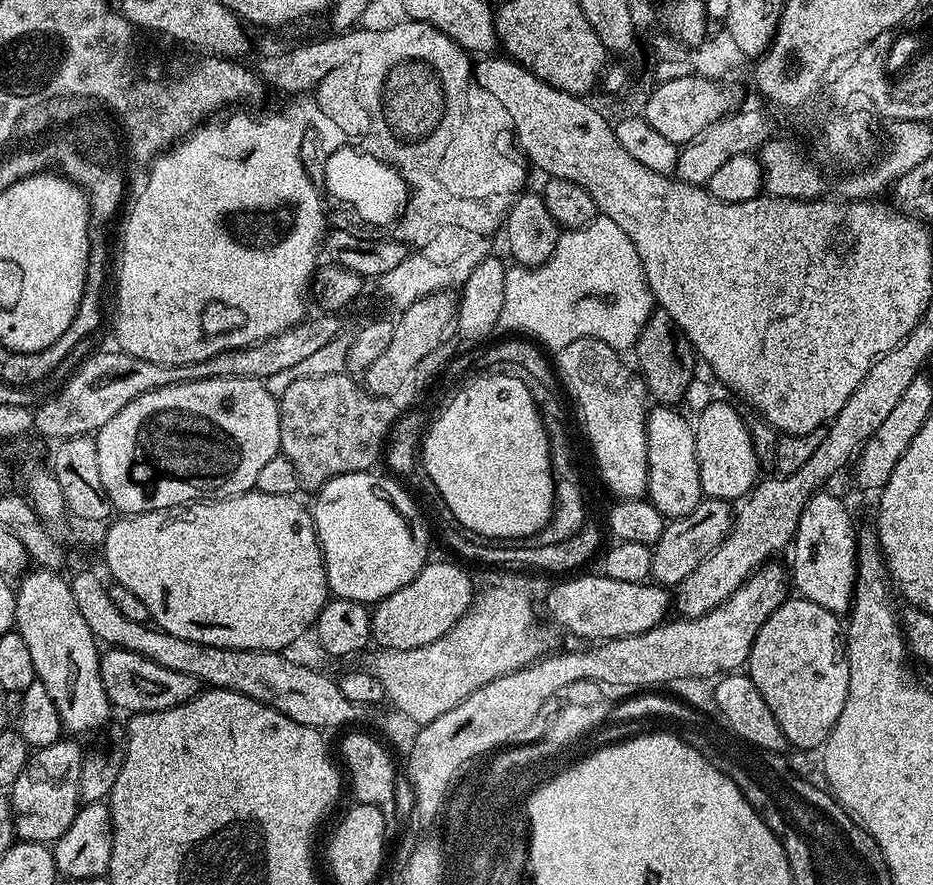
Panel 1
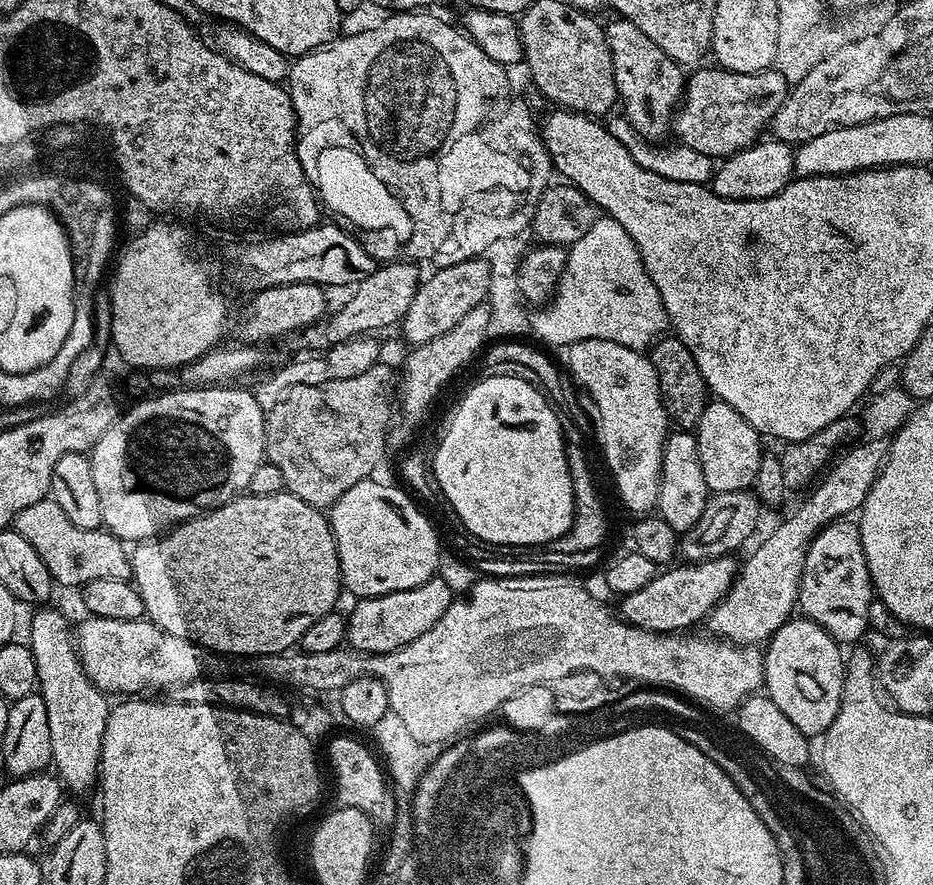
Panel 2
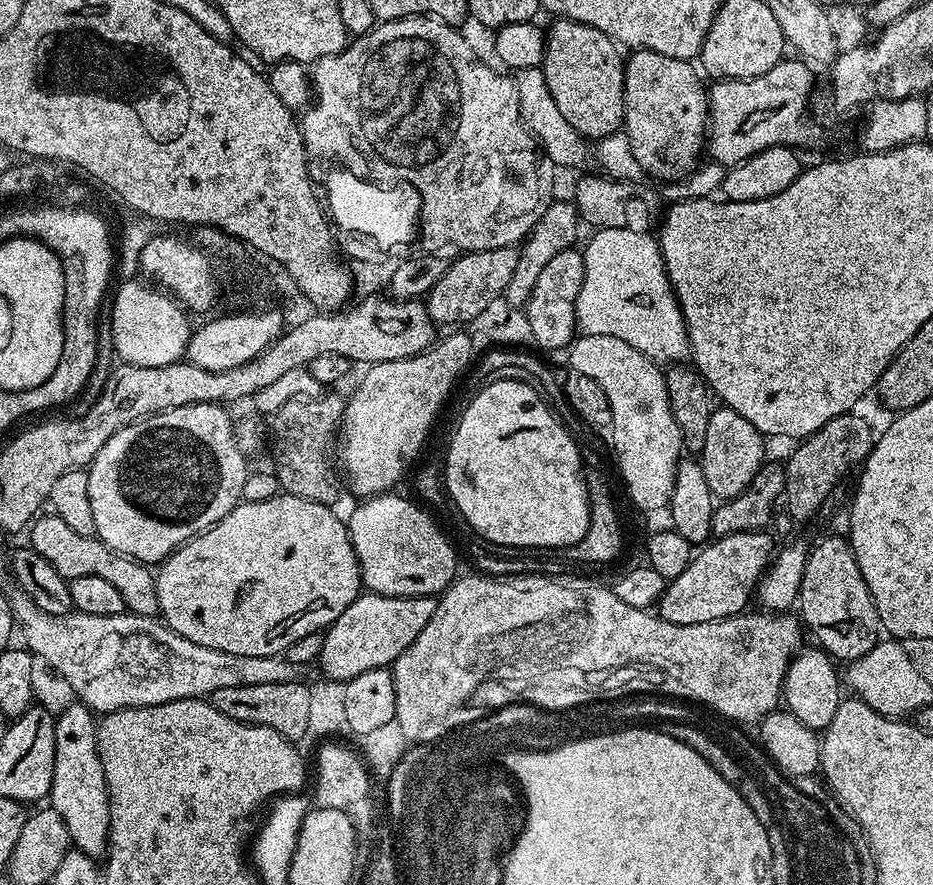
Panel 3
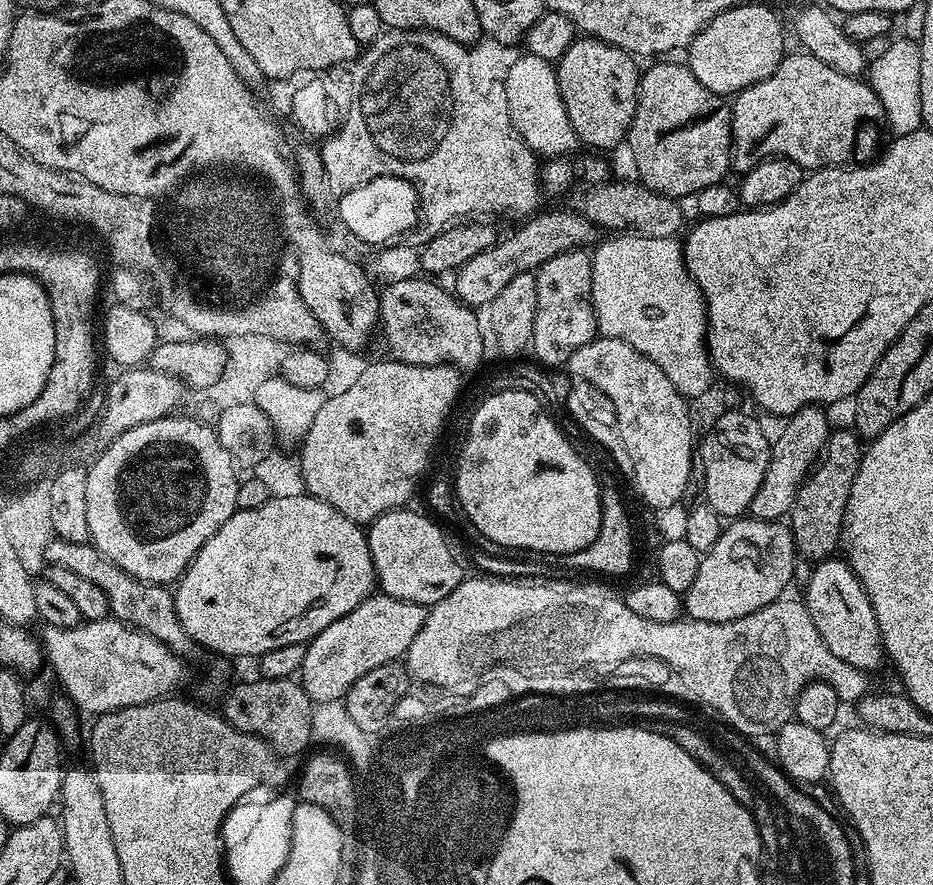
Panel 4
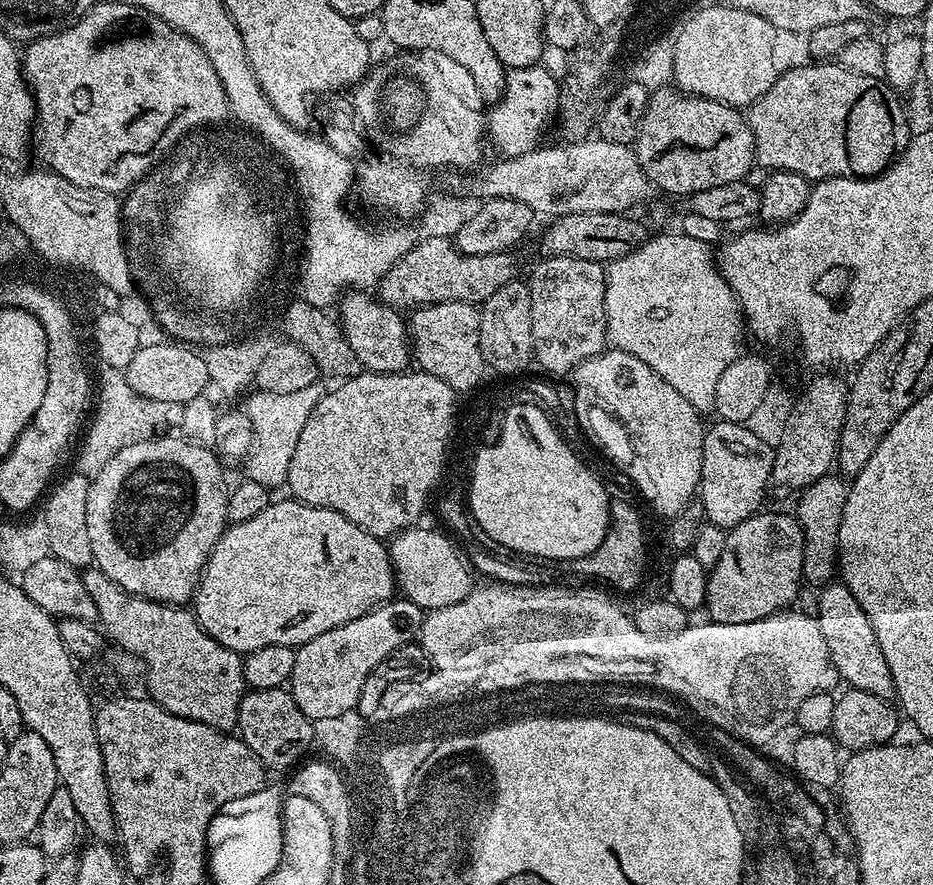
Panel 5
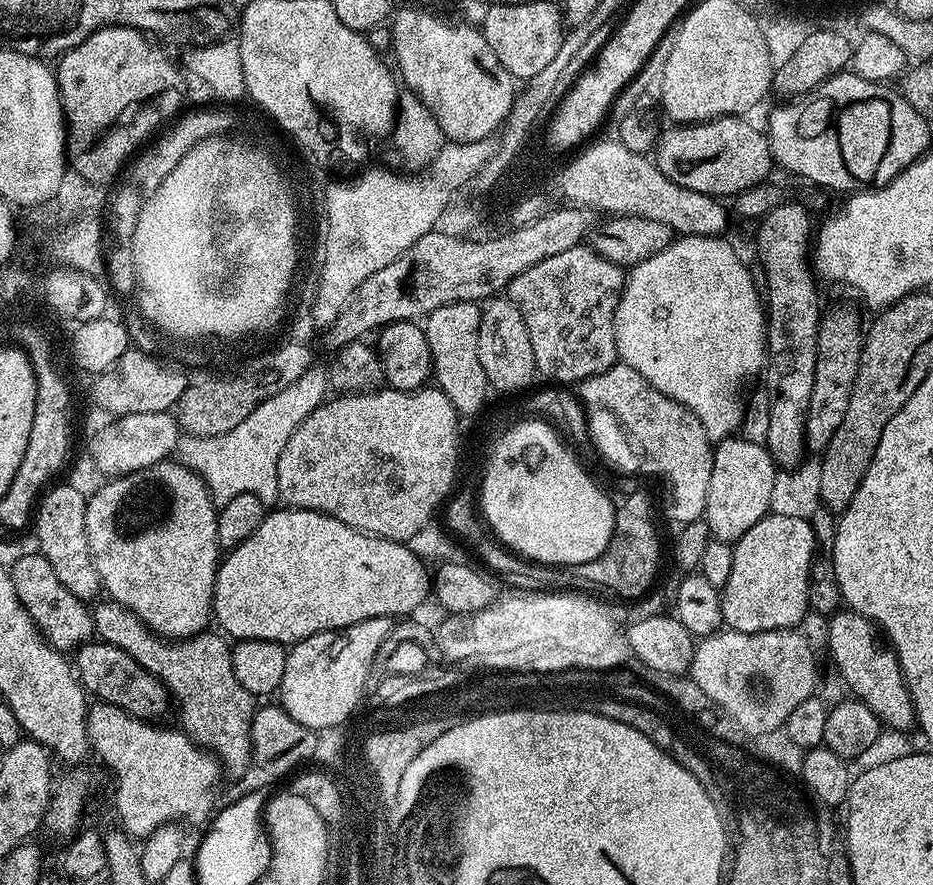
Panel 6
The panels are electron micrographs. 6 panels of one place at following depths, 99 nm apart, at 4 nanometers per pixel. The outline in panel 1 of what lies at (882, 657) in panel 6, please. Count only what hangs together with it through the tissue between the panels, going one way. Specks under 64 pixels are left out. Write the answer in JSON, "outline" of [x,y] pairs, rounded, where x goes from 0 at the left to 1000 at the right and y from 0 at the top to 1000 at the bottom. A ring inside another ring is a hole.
{"outline":[[[889,554],[874,556],[862,569],[855,585],[852,607],[847,616],[847,655],[859,675],[877,680],[885,689],[905,694],[917,672],[917,612],[920,600],[913,593],[909,574]]]}

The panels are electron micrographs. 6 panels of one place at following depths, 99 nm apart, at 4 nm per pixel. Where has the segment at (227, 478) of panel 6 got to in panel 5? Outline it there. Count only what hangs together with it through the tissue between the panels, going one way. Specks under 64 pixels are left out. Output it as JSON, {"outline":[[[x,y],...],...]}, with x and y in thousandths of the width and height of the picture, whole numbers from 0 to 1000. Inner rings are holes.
{"outline":[[[340,432],[328,436],[328,441],[315,441],[315,445],[282,444],[281,451],[283,453],[279,456],[279,467],[269,471],[273,501],[277,503],[270,506],[264,520],[264,525],[266,524],[265,537],[269,541],[275,542],[277,546],[283,548],[288,554],[295,554],[299,547],[301,550],[308,544],[309,532],[311,531],[311,518],[315,518],[315,504],[319,504],[319,490],[324,490],[324,481],[328,481],[328,472],[332,472],[337,459],[341,459],[341,454],[347,449],[349,438],[348,435],[345,435],[346,433]]]}

